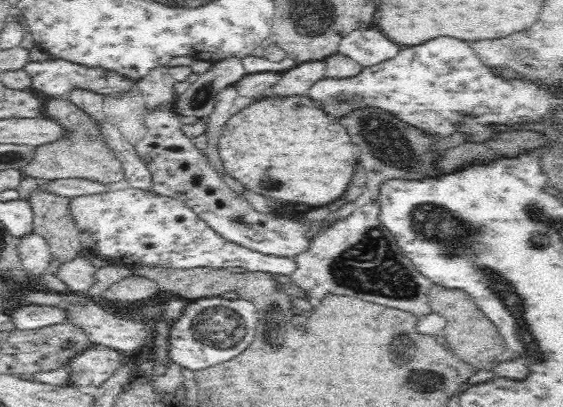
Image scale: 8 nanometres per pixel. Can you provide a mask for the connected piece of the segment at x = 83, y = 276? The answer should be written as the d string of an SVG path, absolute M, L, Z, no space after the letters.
M81 255L68 263L62 263L55 274L68 285L69 292L78 293L88 291L94 285L97 268L88 258Z

